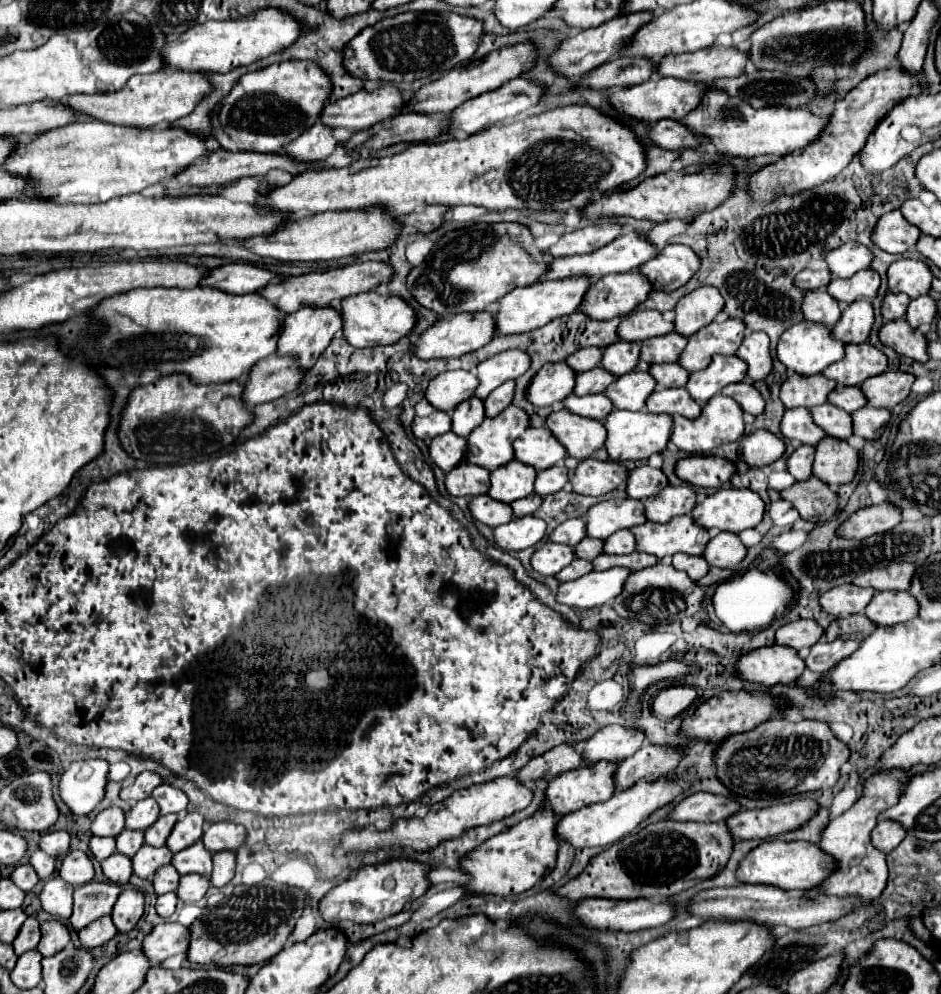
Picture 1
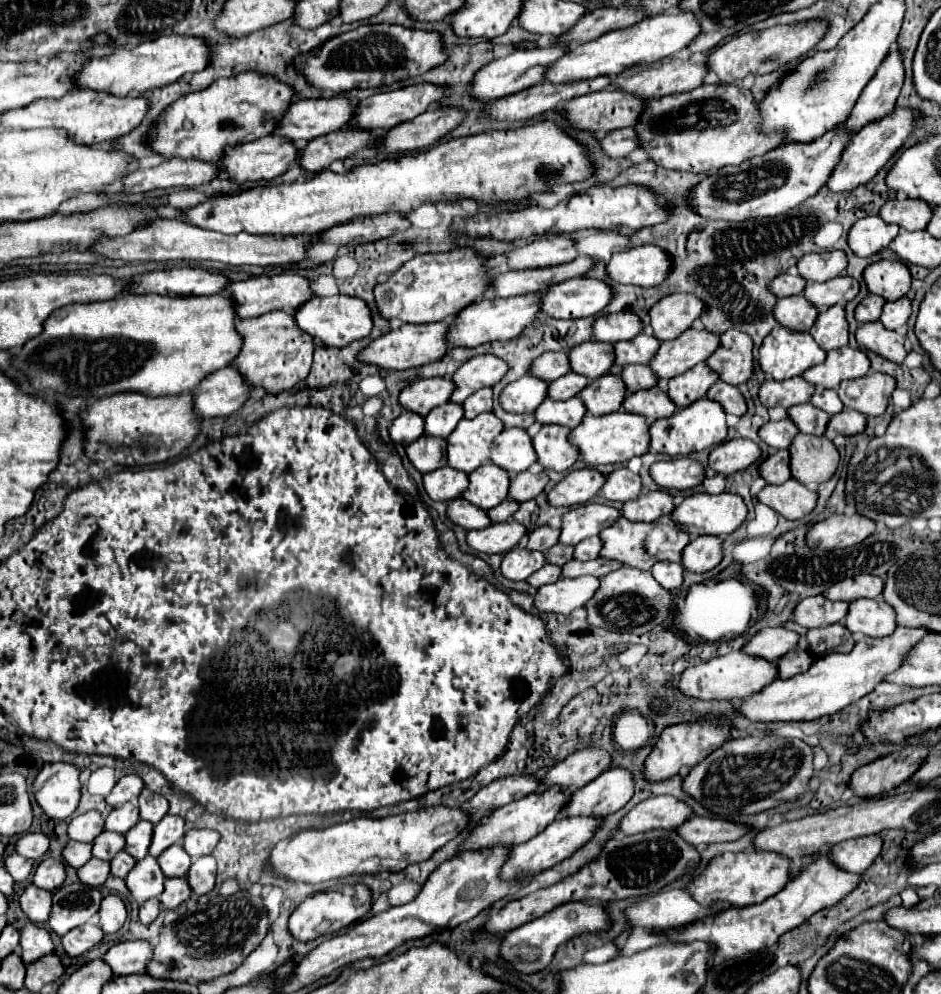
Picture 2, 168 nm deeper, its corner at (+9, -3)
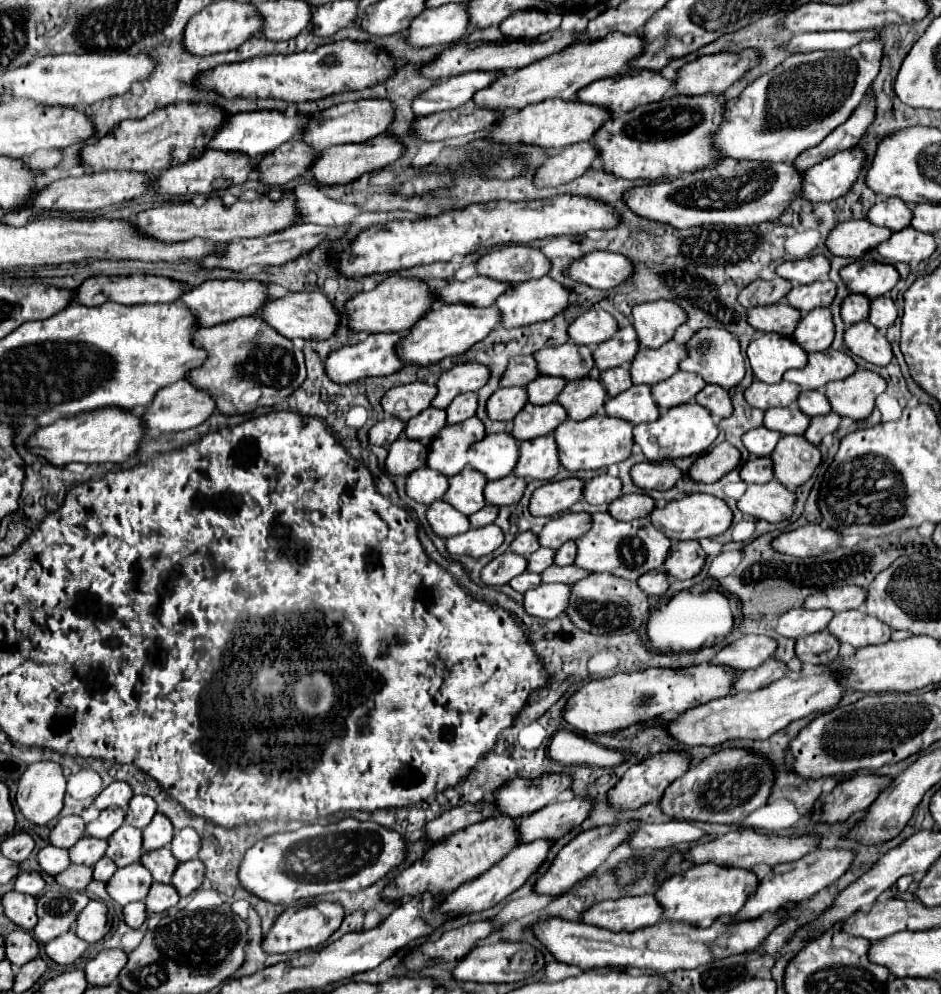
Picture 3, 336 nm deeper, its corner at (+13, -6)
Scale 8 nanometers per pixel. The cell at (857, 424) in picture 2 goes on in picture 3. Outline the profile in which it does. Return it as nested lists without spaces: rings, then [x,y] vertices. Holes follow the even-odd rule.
[[[829,413],[829,415],[817,415],[811,419],[807,431],[805,431],[805,439],[813,445],[819,445],[821,437],[827,435],[827,433],[833,433],[837,427],[839,427],[839,421],[841,417],[837,413]]]

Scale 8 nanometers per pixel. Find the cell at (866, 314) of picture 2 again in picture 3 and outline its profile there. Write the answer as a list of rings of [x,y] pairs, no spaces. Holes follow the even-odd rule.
[[[851,293],[841,305],[841,319],[845,325],[859,323],[869,315],[869,299],[861,293]]]

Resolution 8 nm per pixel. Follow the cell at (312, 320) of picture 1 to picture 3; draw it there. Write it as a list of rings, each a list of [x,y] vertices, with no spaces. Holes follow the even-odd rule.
[[[239,317],[231,323],[199,327],[193,331],[193,345],[205,349],[207,359],[201,367],[189,371],[185,379],[193,387],[207,391],[221,415],[247,415],[257,407],[271,407],[305,381],[303,351],[259,317]]]

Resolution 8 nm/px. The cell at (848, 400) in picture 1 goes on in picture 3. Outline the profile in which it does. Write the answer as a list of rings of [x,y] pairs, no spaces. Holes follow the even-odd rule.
[[[815,389],[815,391],[801,391],[801,395],[797,399],[797,405],[809,417],[825,415],[825,413],[831,411],[831,405],[829,405],[825,393],[819,391],[819,389]]]

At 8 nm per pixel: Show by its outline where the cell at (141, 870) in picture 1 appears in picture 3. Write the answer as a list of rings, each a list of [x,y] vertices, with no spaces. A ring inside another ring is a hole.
[[[101,857],[101,859],[93,865],[93,879],[107,883],[115,871],[117,871],[115,863],[113,863],[109,857]]]

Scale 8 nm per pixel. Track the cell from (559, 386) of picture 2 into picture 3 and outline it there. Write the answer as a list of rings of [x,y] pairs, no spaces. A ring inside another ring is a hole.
[[[539,375],[529,383],[527,389],[527,401],[533,405],[547,405],[557,399],[561,389],[565,387],[565,379],[553,379],[551,375]]]

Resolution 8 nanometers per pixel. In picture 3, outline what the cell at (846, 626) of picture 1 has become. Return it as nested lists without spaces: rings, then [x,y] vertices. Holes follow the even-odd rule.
[[[813,633],[797,639],[795,653],[803,663],[831,665],[839,653],[839,641],[831,633]]]

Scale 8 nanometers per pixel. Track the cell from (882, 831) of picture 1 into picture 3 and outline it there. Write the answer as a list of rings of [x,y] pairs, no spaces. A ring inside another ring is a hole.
[[[815,849],[797,861],[775,865],[765,877],[759,879],[755,893],[747,899],[745,907],[737,915],[729,917],[729,923],[753,921],[753,919],[759,919],[763,913],[775,913],[787,905],[795,905],[803,899],[809,899],[811,895],[815,895],[817,891],[829,887],[829,883],[839,879],[849,869],[851,861],[853,861],[853,851],[847,851],[847,849],[831,849],[831,851]]]

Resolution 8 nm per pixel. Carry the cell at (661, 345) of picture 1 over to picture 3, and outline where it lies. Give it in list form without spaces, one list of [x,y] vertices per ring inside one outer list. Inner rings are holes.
[[[609,339],[603,341],[595,351],[593,351],[593,359],[595,359],[595,367],[599,371],[607,371],[613,367],[629,367],[629,363],[633,361],[633,357],[639,351],[639,343],[637,341],[619,341],[619,339]]]

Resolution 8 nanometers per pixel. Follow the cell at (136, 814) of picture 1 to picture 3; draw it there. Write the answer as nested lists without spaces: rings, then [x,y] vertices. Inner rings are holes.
[[[109,807],[99,813],[99,817],[85,827],[85,835],[97,839],[109,839],[113,831],[117,831],[125,821],[125,811],[119,807]]]

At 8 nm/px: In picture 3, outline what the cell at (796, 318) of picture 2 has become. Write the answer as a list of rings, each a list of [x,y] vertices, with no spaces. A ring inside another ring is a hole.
[[[781,301],[775,305],[765,305],[765,307],[753,307],[747,311],[749,325],[757,331],[773,331],[785,337],[791,337],[795,331],[801,313],[795,307],[789,307],[789,303]]]

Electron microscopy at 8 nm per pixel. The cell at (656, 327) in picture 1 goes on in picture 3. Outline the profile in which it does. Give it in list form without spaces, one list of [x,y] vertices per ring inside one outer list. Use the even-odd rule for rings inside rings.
[[[585,311],[569,325],[569,339],[577,345],[599,345],[613,337],[617,321],[607,311]]]

